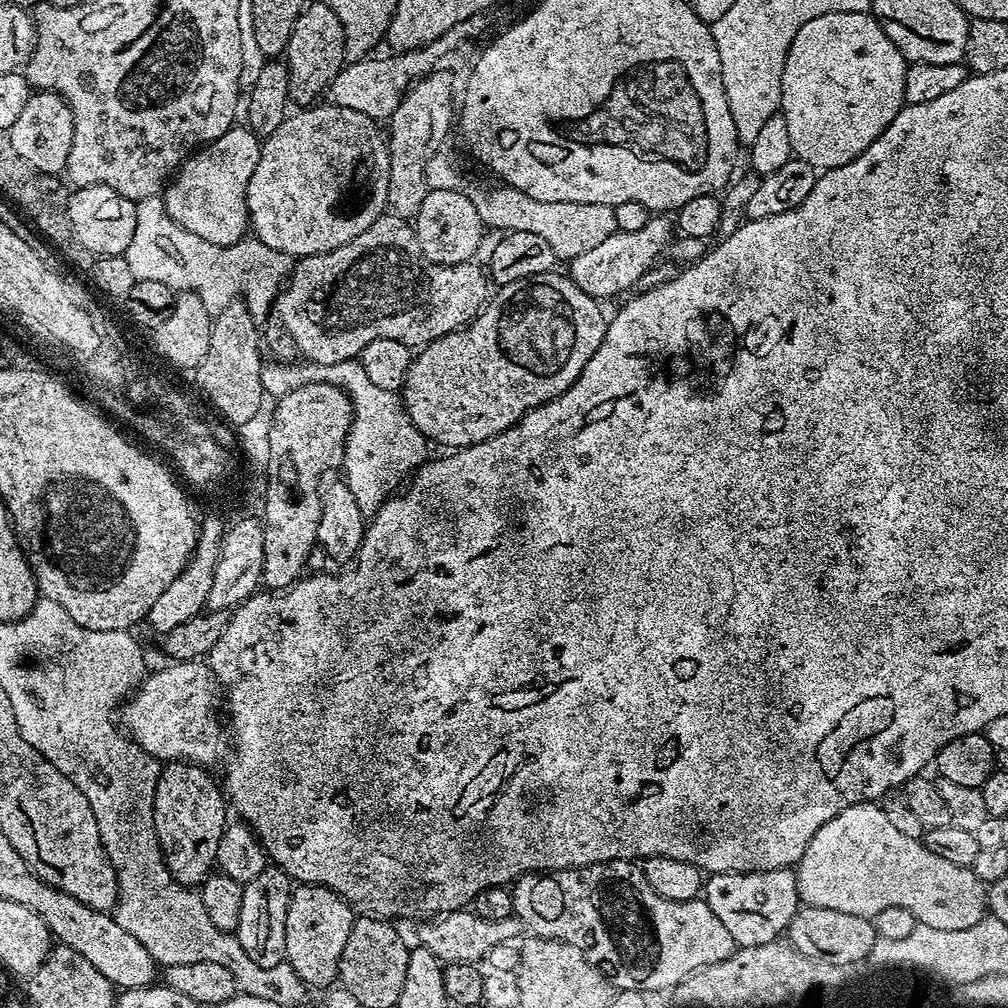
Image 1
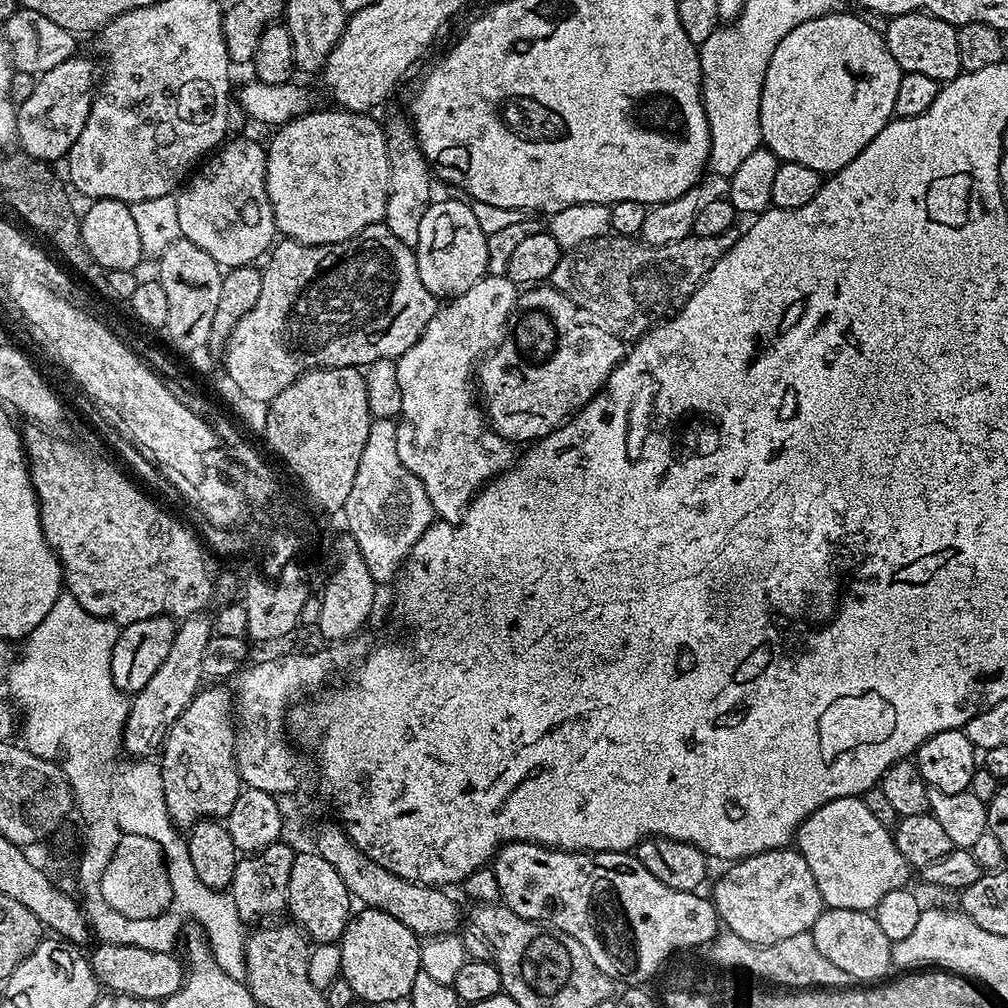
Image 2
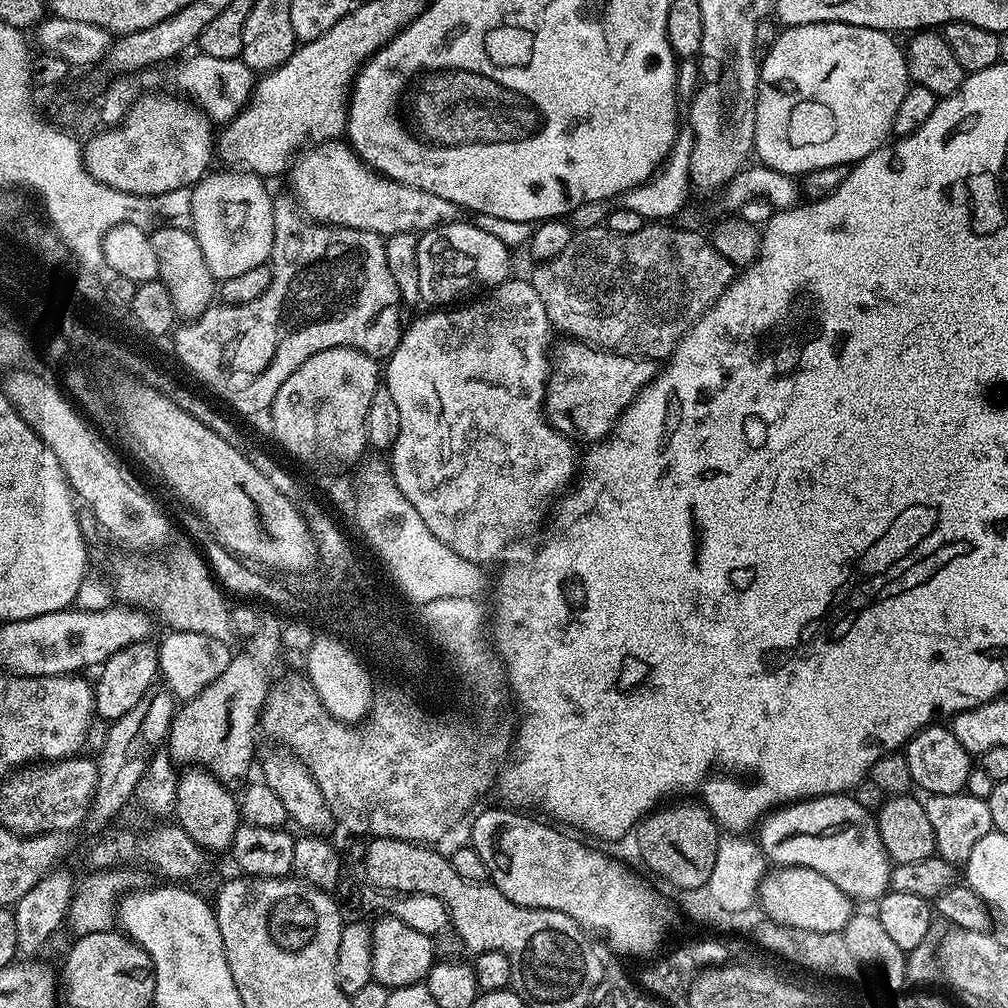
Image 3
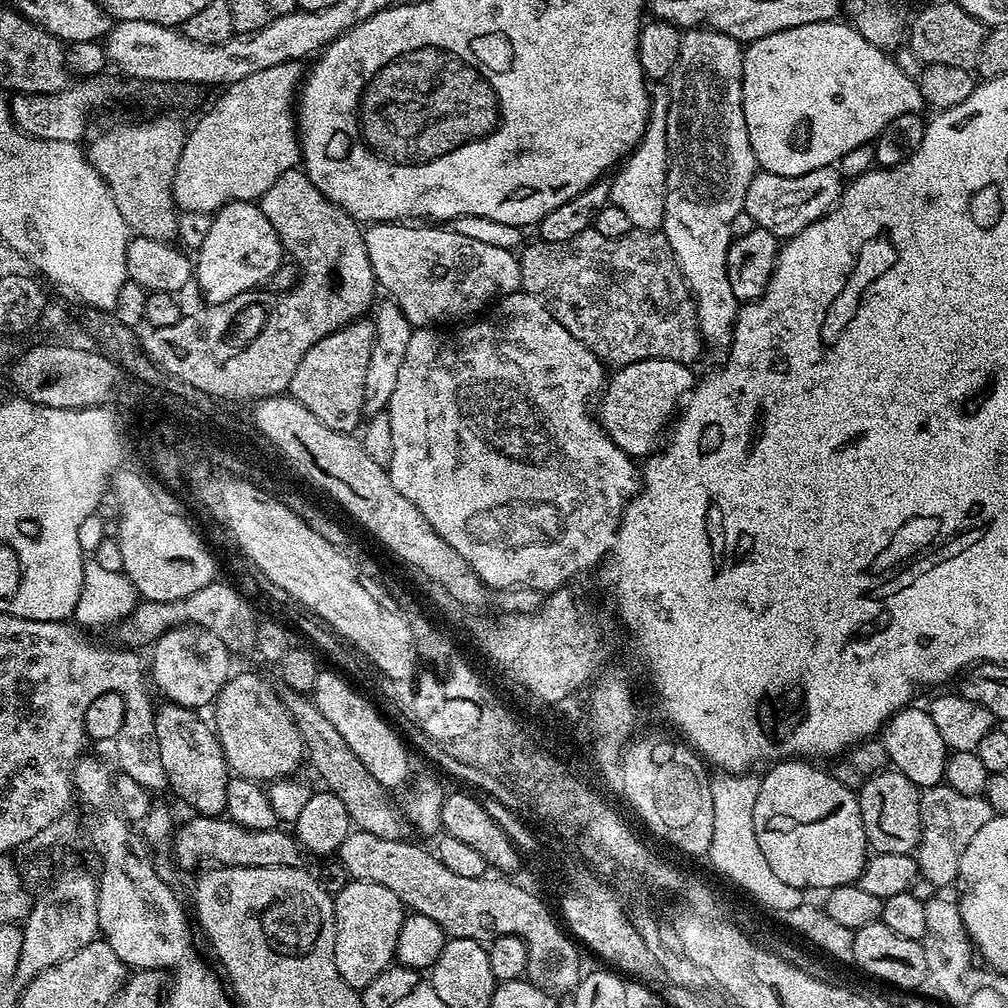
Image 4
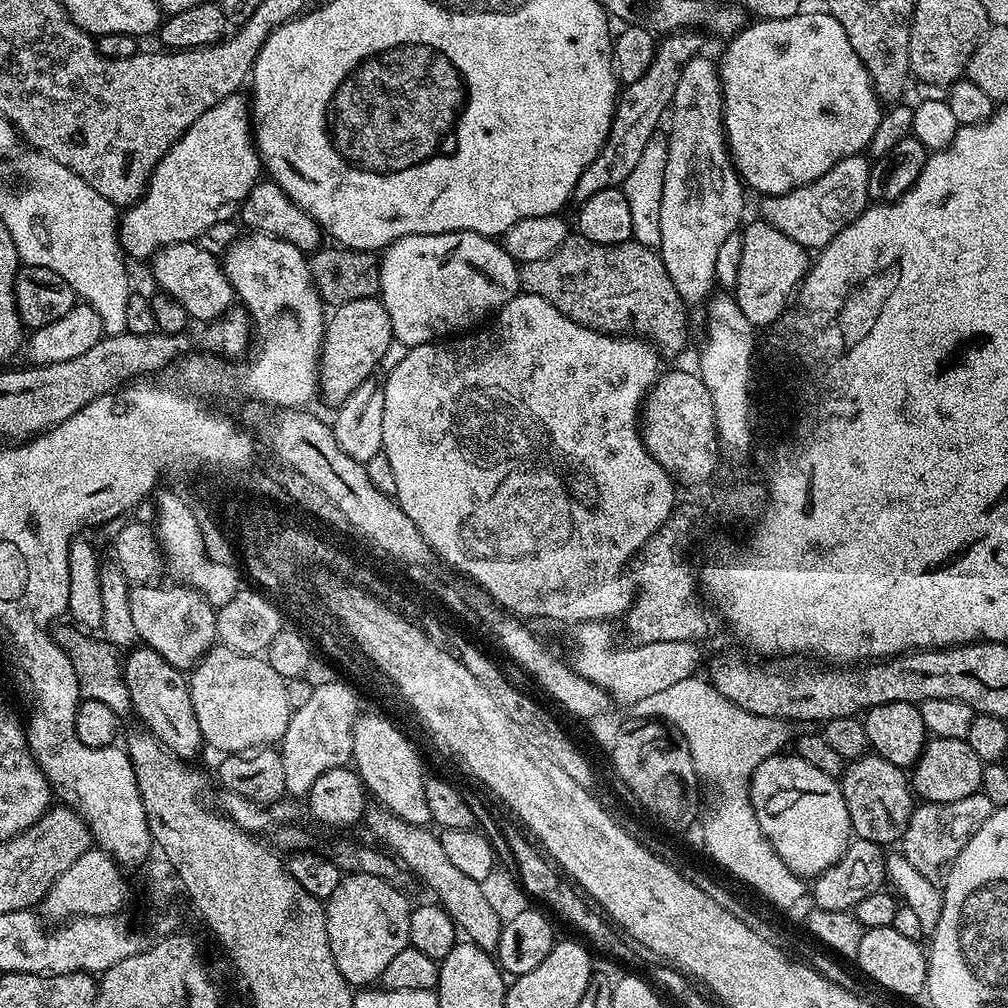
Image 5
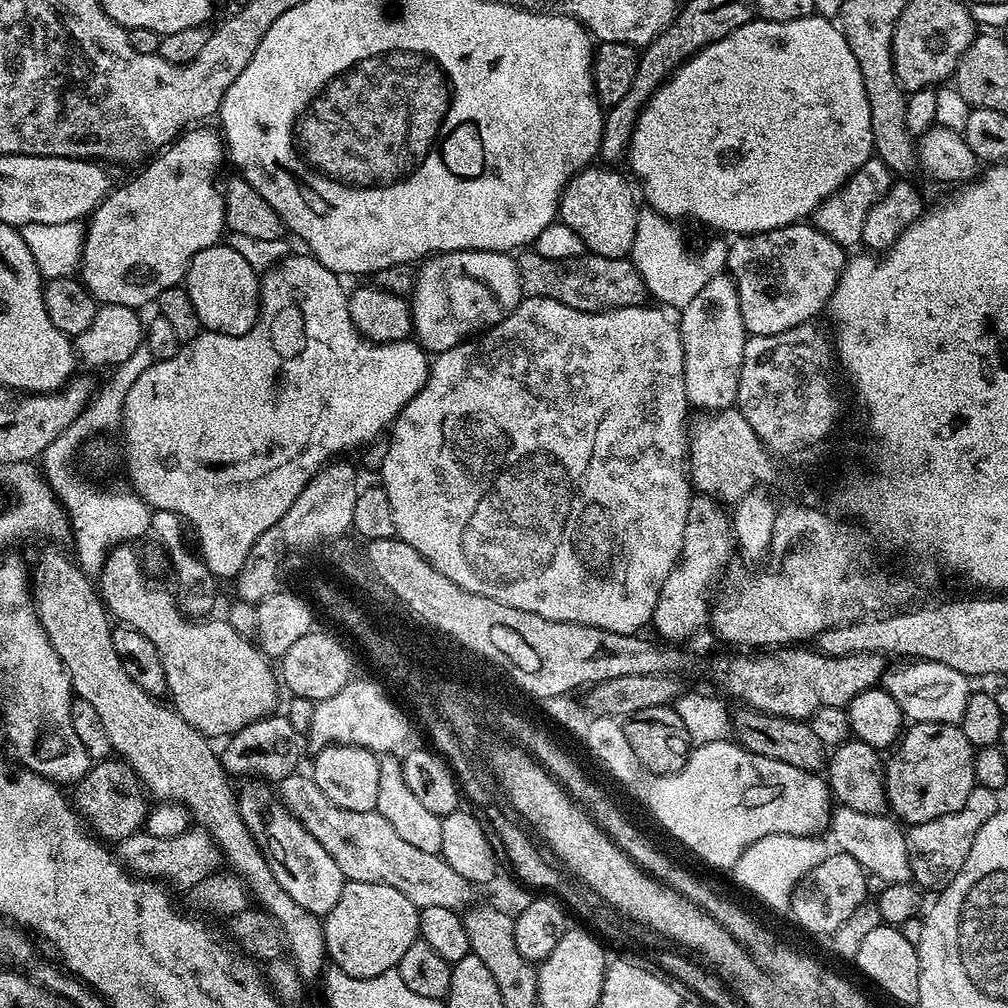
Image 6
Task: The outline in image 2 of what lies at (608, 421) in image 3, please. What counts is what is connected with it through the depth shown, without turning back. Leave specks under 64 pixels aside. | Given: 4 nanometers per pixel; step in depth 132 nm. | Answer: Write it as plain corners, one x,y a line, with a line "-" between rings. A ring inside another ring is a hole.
532,286
527,289
528,292
522,296
522,311
519,313
520,321
513,323
510,328
510,335
502,341
497,348
492,349
487,356
483,357
478,364
478,396
482,401
484,415
488,417
488,422
492,429
501,436
503,440
517,442
516,440
528,440
524,442
535,442
540,440
546,434
550,434
555,428
560,427
571,417
575,416
580,409
585,408
595,396
601,392
604,383
608,381
608,376
614,371
617,364
624,359
626,355
625,341
617,336
612,336
600,324
591,319
582,318
580,307
577,306
566,294
562,294
556,288
551,286

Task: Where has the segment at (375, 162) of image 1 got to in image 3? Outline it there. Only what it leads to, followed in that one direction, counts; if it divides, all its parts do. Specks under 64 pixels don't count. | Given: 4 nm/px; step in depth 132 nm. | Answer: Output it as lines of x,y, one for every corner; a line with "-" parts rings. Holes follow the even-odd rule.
343,139
324,140
305,147
290,165
291,195
309,221
317,224
337,224
340,228
353,228
377,232
390,237
399,232
423,234
440,224
461,219
462,209
438,194
411,188
388,180
363,164

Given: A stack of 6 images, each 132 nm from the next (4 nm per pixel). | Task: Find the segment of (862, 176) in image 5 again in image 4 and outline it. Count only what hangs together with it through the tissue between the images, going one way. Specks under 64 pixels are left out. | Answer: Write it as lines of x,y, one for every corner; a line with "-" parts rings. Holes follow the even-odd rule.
836,166
810,170
810,174
797,176
770,174
760,170
750,182
750,190
746,190
743,212
756,220
758,228
770,230
770,234
778,238
796,236
806,230
806,226
818,222
831,208
835,208
840,203
840,195
844,193
845,187
846,181

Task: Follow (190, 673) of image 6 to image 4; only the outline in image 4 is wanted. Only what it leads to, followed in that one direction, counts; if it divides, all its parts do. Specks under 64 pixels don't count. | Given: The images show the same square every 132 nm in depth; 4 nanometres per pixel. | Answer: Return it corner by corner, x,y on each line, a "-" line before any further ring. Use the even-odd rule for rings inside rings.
244,672
241,676
233,675
215,699
215,708
214,731
224,751
224,761
235,775
257,782
275,782
291,777
300,760
302,764
306,753
298,726
286,710
281,695
278,692
276,694
258,673

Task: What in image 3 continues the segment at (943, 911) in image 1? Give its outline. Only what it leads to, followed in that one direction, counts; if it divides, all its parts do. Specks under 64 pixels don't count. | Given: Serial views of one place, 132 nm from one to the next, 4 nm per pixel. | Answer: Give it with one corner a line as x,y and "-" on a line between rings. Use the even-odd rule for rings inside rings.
848,794
835,796
814,796
810,800
798,800
794,804
785,804
761,819
758,825
758,843
761,852
773,865
806,866
810,870
818,870
825,878
830,878
838,890
852,897
853,901
869,900
875,902
889,891
888,879
892,873
892,864
886,850
882,846
882,838
876,829
873,813
867,812

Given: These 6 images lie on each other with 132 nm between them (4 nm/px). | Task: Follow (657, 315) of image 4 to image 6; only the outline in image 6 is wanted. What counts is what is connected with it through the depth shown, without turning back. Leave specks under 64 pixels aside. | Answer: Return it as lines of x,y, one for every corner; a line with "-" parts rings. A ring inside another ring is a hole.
534,250
525,251
520,255
516,261
520,271
521,295
526,298
546,297
561,300
566,306
579,312
603,312
609,306
623,305
624,296
628,296
632,292
626,277
615,276
614,273
608,272
610,260
607,256
584,254
573,259
568,265
562,262
555,265
553,259
544,259
-
520,255
522,256
520,257
-
567,268
569,270
568,280
564,280
564,271

